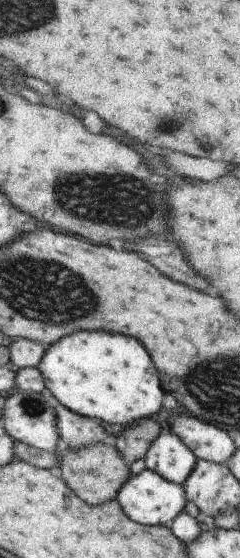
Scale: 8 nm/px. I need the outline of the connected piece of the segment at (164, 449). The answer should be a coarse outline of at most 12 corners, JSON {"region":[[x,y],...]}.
{"region":[[170,431],[144,460],[183,486],[198,463],[193,448]]}

